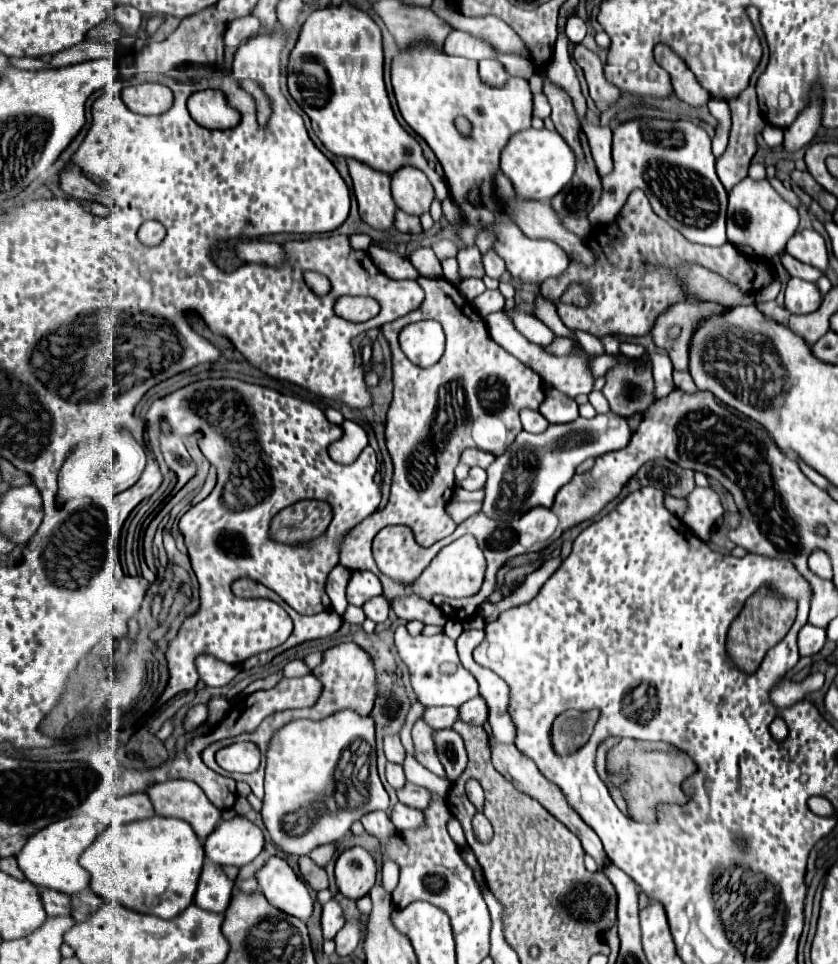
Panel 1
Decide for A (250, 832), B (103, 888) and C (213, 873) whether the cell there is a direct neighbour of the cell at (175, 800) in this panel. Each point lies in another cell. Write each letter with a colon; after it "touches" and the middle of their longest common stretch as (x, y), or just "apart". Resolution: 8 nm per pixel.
A: touches (212, 830)
B: touches (187, 822)
C: apart

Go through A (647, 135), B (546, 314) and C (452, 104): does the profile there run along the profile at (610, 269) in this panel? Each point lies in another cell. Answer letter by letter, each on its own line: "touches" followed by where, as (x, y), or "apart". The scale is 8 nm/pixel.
A: touches (667, 222)
B: touches (561, 320)
C: touches (554, 278)

